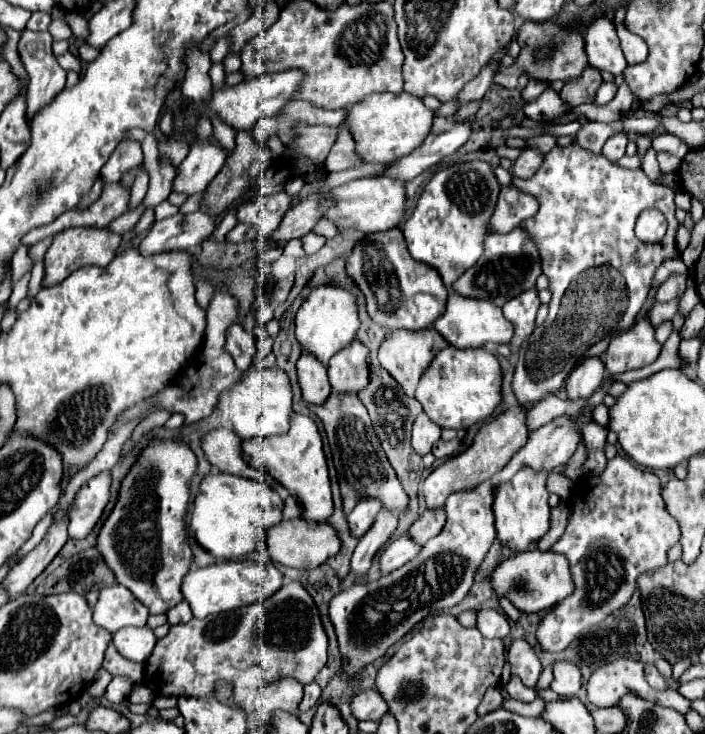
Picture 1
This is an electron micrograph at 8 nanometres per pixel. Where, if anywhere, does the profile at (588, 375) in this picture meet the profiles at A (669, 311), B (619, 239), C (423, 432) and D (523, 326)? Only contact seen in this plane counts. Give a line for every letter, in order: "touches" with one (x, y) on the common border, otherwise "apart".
A: apart
B: touches (573, 370)
C: apart
D: apart

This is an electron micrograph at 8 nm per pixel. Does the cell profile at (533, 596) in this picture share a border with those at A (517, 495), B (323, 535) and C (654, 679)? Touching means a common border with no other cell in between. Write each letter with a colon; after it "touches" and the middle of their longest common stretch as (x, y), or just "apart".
A: touches (520, 553)
B: apart
C: apart

